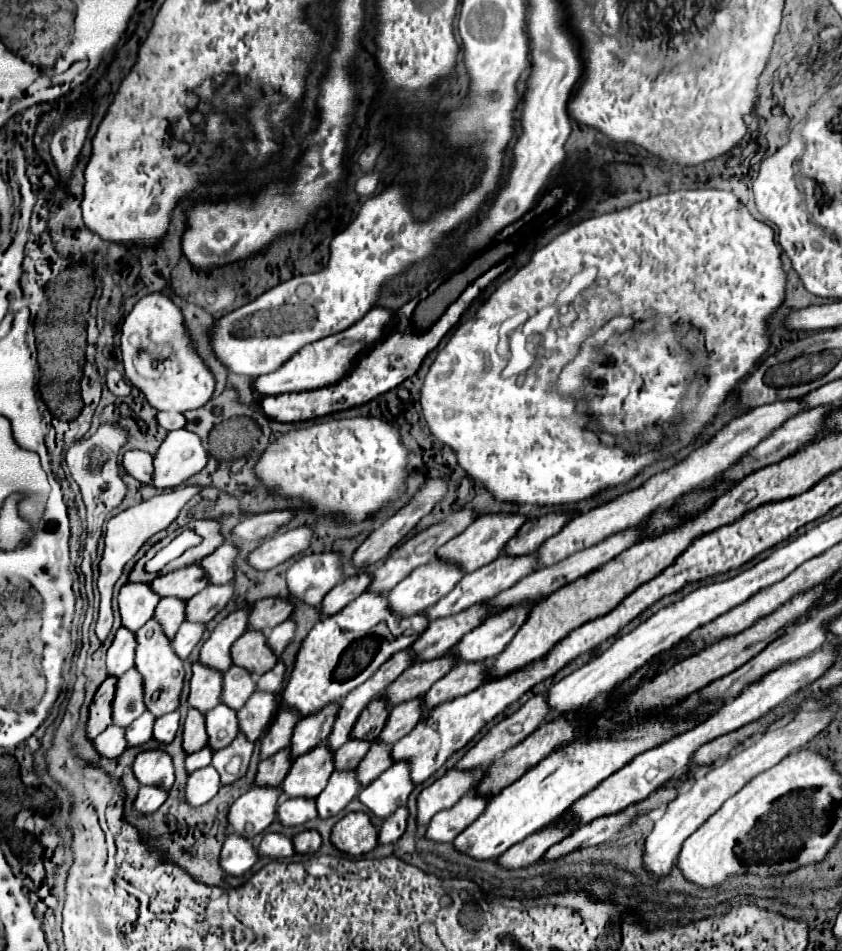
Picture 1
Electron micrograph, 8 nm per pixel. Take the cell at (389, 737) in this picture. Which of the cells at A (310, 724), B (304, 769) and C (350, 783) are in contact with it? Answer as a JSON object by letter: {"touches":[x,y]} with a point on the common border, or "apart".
{"A":"apart","B":"apart","C":"apart"}

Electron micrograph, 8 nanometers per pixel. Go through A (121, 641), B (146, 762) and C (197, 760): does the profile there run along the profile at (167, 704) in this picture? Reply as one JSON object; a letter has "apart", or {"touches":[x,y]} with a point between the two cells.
{"A":{"touches":[134,649]},"B":"apart","C":"apart"}

